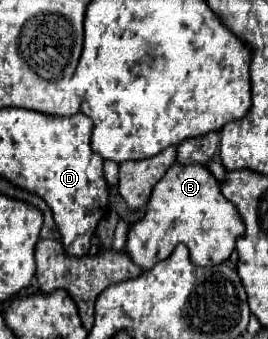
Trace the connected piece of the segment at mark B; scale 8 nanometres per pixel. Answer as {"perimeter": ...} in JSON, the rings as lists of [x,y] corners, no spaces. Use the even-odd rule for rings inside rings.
{"perimeter":[[[171,165],[165,177],[153,187],[147,203],[147,215],[129,229],[127,255],[143,269],[167,259],[173,249],[183,243],[189,249],[191,263],[199,267],[221,265],[235,251],[235,243],[243,237],[245,225],[219,189],[217,179],[205,165]]]}

